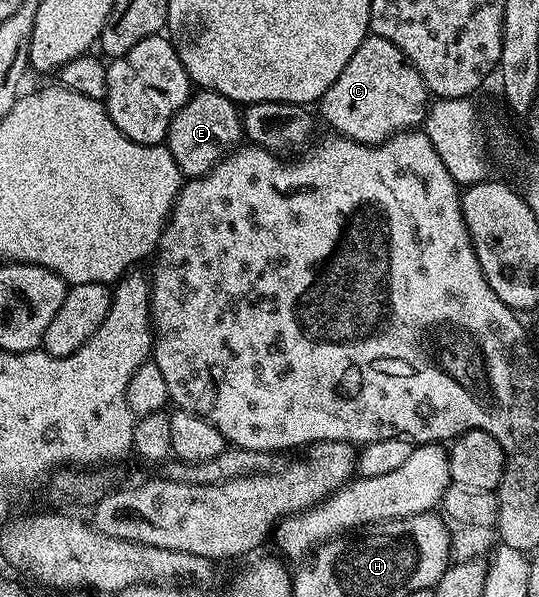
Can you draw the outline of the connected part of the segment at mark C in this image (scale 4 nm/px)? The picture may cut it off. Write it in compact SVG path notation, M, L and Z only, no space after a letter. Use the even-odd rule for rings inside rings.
M375 34L366 35L365 39L355 49L351 61L347 61L343 73L335 77L335 85L323 93L319 100L321 115L330 127L330 132L344 135L346 139L354 139L356 143L381 143L398 131L417 129L424 124L425 114L429 111L431 96L421 74L415 65L409 63L409 58L401 52L394 43Z

